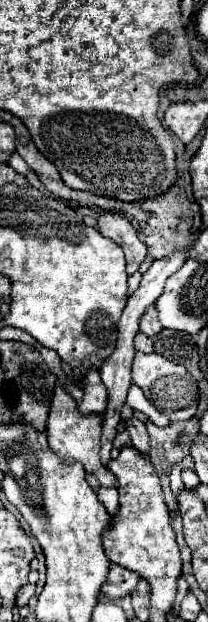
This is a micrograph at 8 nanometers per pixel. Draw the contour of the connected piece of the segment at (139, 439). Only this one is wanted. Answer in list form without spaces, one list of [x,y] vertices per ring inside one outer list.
[[[133,416],[123,420],[123,422],[125,422],[125,428],[127,428],[129,436],[131,436],[131,444],[135,448],[139,448],[143,454],[147,454],[149,452],[149,434],[147,434],[145,424],[141,420],[133,418]]]

